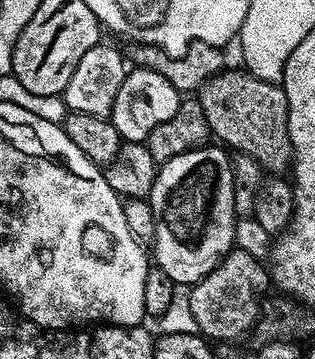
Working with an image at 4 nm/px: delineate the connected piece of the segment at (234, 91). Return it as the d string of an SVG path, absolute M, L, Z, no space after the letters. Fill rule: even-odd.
M253 71L218 72L208 83L202 85L196 93L196 99L204 110L204 118L208 118L210 135L215 141L221 142L227 149L235 153L251 156L258 167L270 174L282 174L291 167L294 151L288 134L288 98L278 84L269 84L254 76Z

